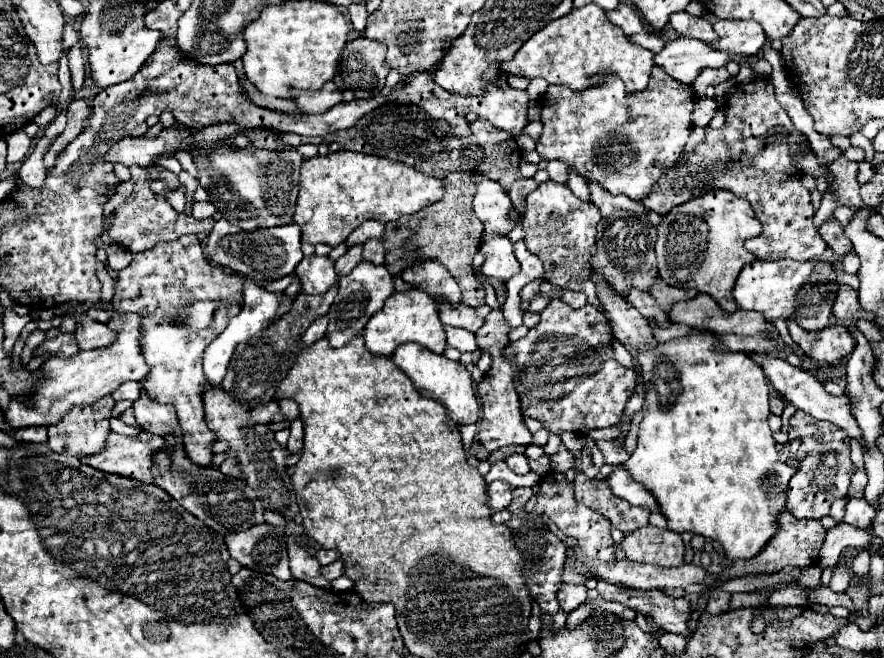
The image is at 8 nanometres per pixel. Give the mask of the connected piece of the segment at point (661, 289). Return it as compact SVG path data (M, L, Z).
M660 276L656 278L656 284L652 284L652 288L648 290L654 298L656 298L656 302L660 304L660 308L668 314L668 310L670 310L670 306L674 304L674 302L678 302L678 300L688 300L688 298L694 298L698 292L696 290L684 290L684 288L672 288L672 286L668 286L668 284L664 284L662 280L660 280Z

